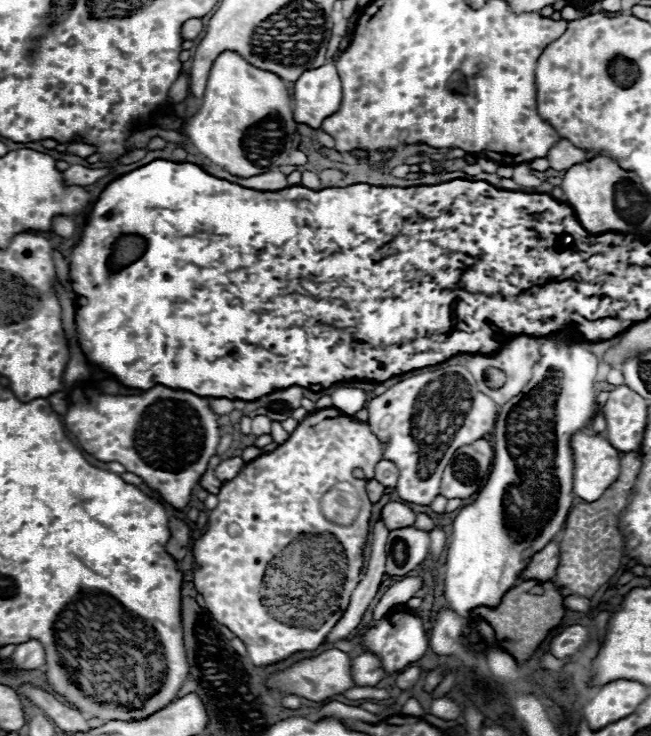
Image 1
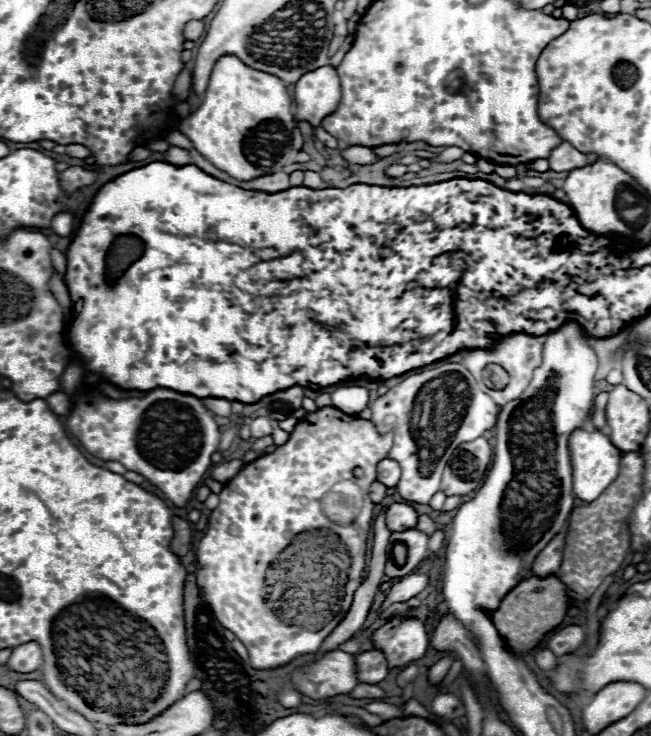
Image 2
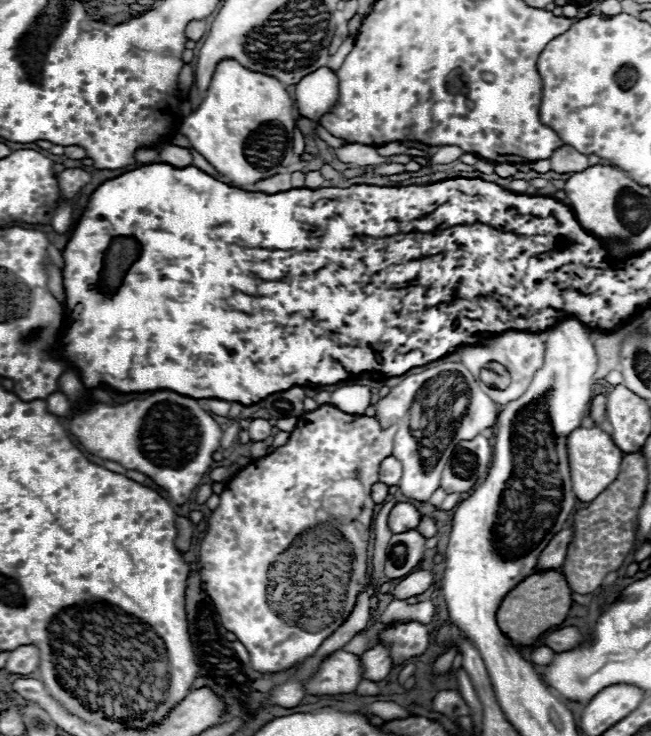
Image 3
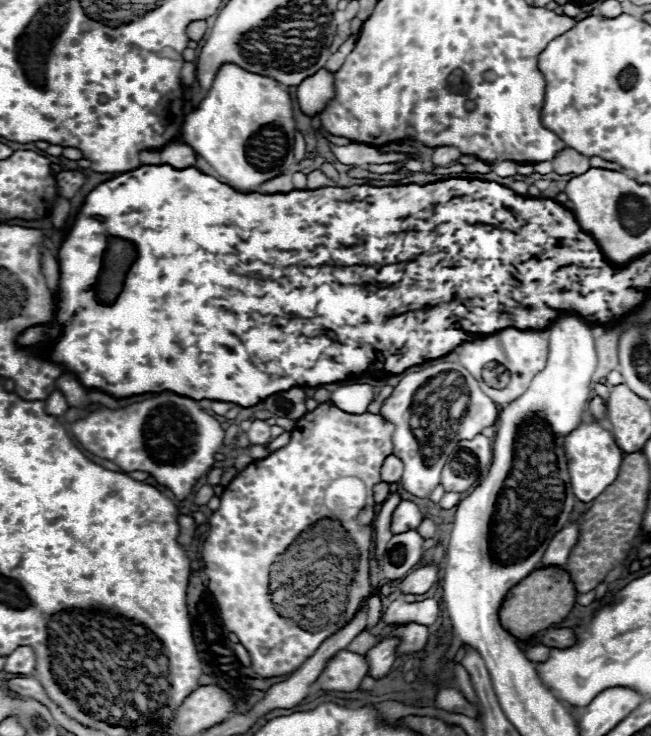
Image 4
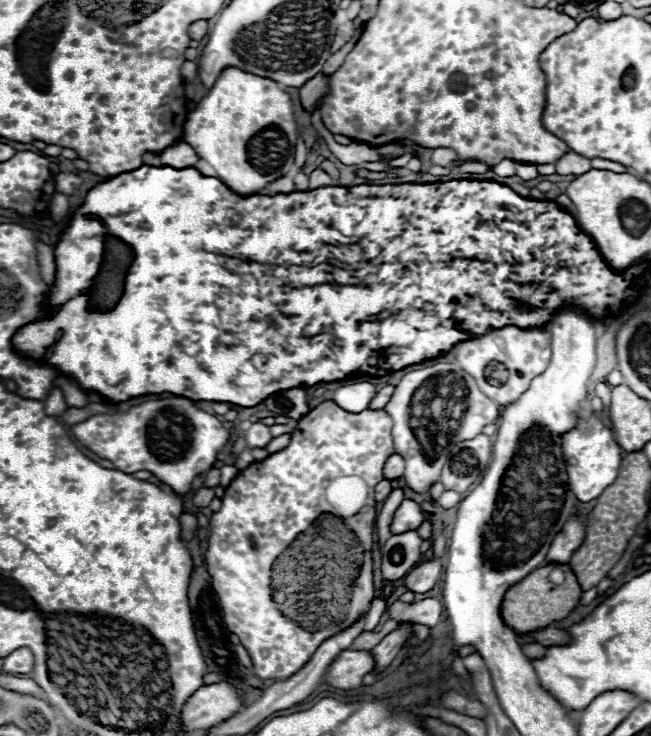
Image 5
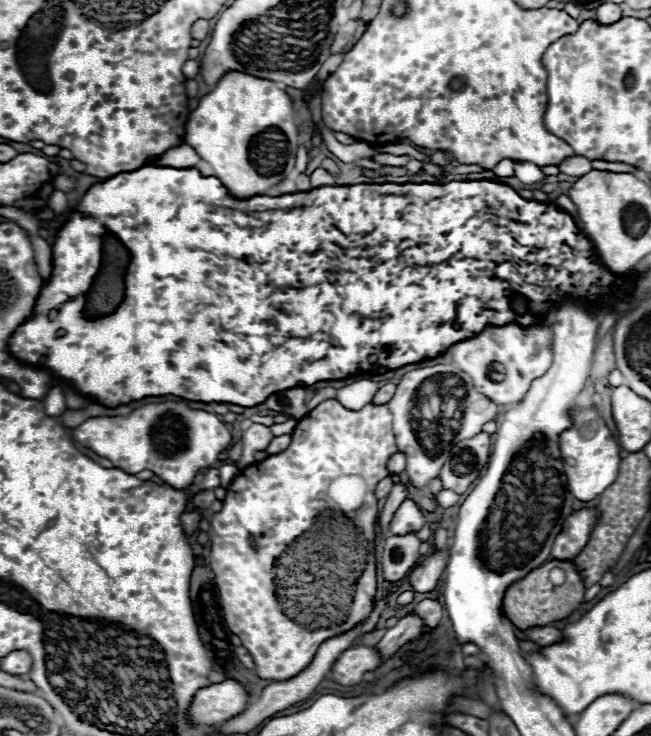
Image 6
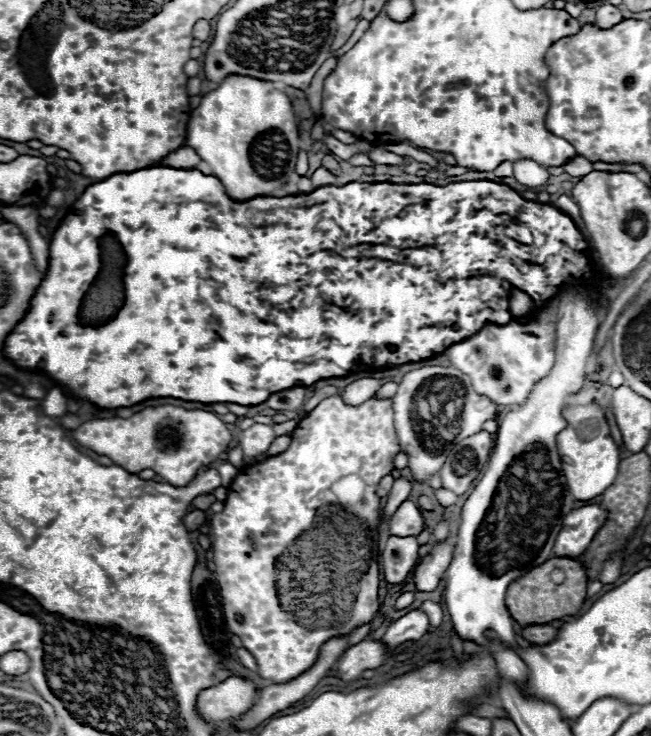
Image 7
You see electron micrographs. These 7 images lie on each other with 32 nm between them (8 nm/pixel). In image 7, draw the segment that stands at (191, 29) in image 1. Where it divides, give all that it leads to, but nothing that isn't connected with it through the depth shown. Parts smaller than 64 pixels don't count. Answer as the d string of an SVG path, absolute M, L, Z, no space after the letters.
M198 20L196 26L194 26L194 30L192 30L192 36L198 38L198 40L202 40L202 42L206 42L210 38L210 34L212 34L210 22L208 20Z

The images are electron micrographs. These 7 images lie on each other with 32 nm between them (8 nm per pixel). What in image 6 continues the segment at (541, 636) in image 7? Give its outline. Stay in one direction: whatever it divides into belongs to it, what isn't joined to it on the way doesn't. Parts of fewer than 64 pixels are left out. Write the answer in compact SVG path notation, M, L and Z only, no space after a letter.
M536 626L536 628L530 628L524 632L524 636L540 646L550 646L554 642L558 642L562 638L560 630L558 628L552 628L552 626Z

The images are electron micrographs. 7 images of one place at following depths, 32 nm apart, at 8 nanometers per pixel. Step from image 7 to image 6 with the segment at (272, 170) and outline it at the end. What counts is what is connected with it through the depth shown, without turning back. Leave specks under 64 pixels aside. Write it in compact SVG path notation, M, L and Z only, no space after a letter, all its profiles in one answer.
M228 72L212 92L208 92L206 96L202 96L200 104L196 110L190 112L188 116L188 122L186 122L186 134L184 134L184 142L188 146L192 146L198 156L202 160L206 160L214 172L216 172L216 178L226 186L226 190L236 196L236 198L252 198L252 196L262 196L262 194L268 194L268 190L272 190L274 186L278 186L284 178L288 178L292 172L294 172L294 162L296 162L296 150L298 150L298 128L294 124L294 110L292 110L292 102L290 102L290 96L282 90L276 88L276 84L272 80L262 80L262 78L256 78L256 76L250 76L250 74L242 74L242 72Z

